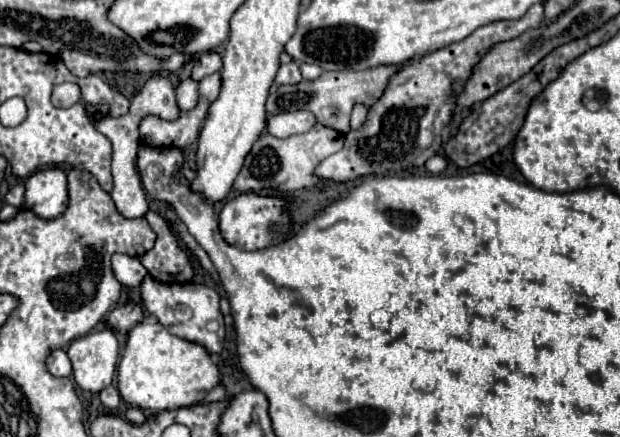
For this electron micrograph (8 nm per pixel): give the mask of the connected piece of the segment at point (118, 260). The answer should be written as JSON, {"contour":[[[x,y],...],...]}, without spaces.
{"contour":[[[126,254],[112,256],[112,272],[122,286],[140,286],[140,280],[146,276],[146,268],[140,264],[138,258]]]}

